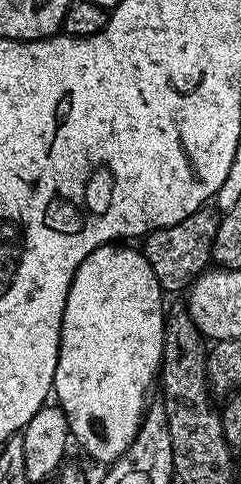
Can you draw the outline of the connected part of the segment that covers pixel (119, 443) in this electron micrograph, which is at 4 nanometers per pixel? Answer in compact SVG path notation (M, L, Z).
M108 245L98 247L89 253L89 257L85 257L81 261L81 265L77 269L77 273L73 277L71 287L67 291L67 300L65 301L65 313L63 321L59 328L59 356L57 357L57 369L55 370L55 378L53 380L53 395L57 400L57 406L62 409L67 418L69 435L72 440L75 439L83 446L83 451L91 459L96 459L102 465L110 465L115 462L117 457L121 457L121 453L125 453L125 449L129 449L129 445L133 441L133 437L137 437L137 429L139 422L143 419L143 412L149 402L149 394L147 390L151 387L151 382L156 382L159 373L159 364L163 362L163 316L165 314L165 292L163 286L157 281L157 277L153 273L153 269L149 269L149 261L143 256L142 250L131 247L119 247L123 245Z

